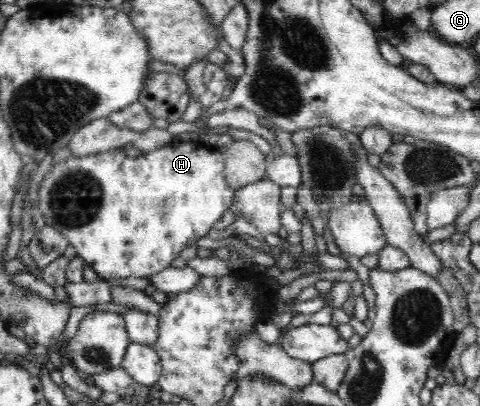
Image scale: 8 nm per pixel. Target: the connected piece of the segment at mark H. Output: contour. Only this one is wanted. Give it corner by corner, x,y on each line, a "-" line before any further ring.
175,140
167,146
162,146
157,150
140,154
138,157
130,158
125,155
122,147
112,148
102,153
93,153
89,156
75,157
71,154
66,160
56,163
48,171
41,182
39,195
37,197
37,208
43,215
46,225
58,230
71,246
75,247
77,256
80,257
85,264
91,265
91,269
95,269
99,280
108,280
109,278
129,278
135,276
137,278
149,278
156,275
160,270
171,266
175,258
187,247
196,244
197,240
207,235
213,228
213,225
222,218
224,212
234,203
234,189
229,187
225,177
225,159
224,153
219,152
217,147
209,143

